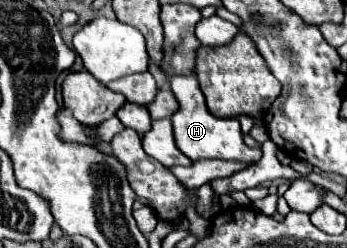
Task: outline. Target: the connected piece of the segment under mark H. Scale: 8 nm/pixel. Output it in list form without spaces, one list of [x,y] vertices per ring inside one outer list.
[[[194,74],[190,76],[172,76],[170,88],[178,100],[178,112],[172,116],[174,140],[182,154],[186,154],[192,162],[204,158],[220,158],[220,160],[238,160],[238,162],[258,162],[262,158],[262,150],[252,150],[244,144],[240,124],[236,118],[216,118],[208,112],[204,94],[200,92],[198,80]]]

